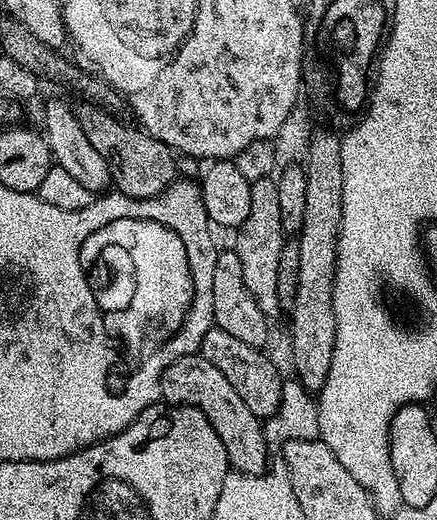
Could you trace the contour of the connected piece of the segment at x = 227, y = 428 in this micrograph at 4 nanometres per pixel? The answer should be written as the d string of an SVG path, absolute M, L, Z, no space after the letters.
M202 354L182 356L170 364L159 379L159 394L164 404L192 404L205 414L205 418L209 418L221 442L225 442L227 462L235 472L261 476L268 471L264 421L253 414L249 406L245 406L245 401L237 395L237 390L233 390L225 374L221 374L221 370L217 370L217 366L213 366L213 362L206 360Z

